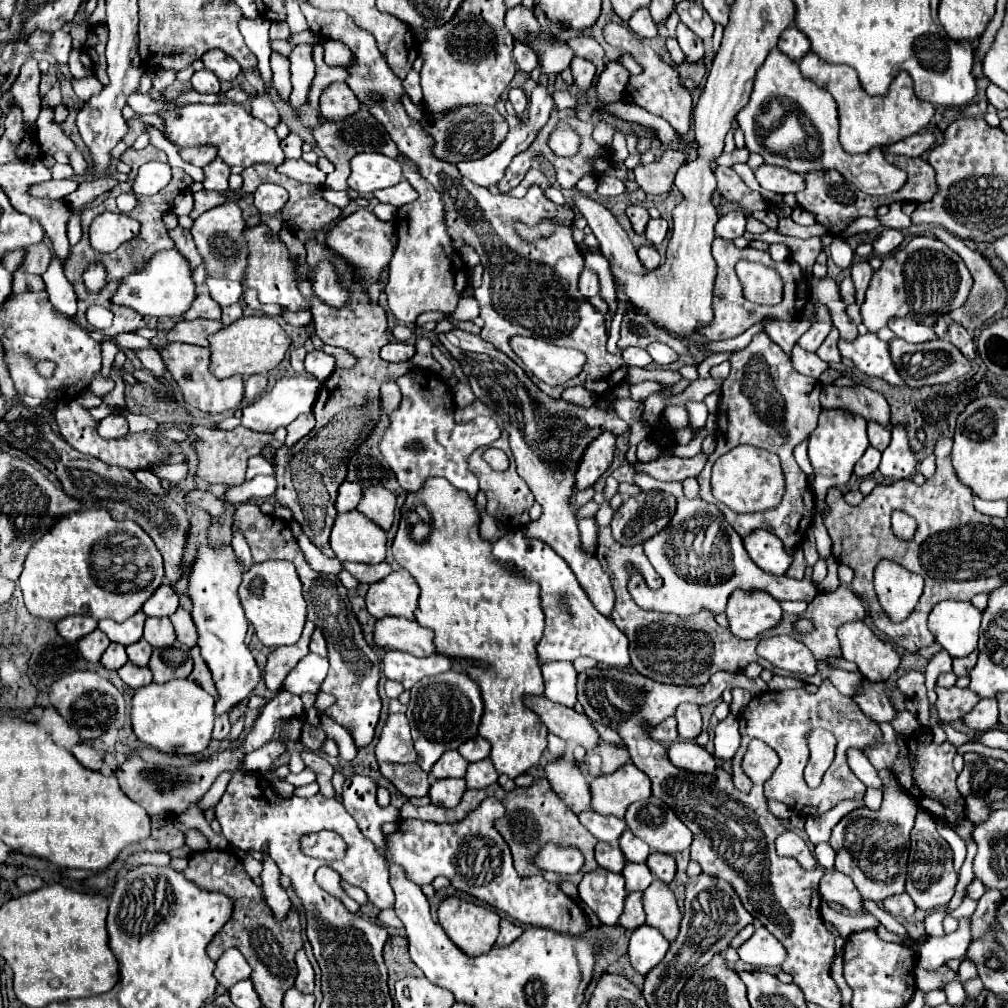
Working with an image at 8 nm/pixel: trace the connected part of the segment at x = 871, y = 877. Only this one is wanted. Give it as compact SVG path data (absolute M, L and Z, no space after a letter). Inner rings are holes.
M885 787L881 809L855 809L833 827L831 847L837 853L835 869L851 877L863 897L883 901L895 893L905 891L909 833L915 825L917 809L917 799L909 791L901 787Z

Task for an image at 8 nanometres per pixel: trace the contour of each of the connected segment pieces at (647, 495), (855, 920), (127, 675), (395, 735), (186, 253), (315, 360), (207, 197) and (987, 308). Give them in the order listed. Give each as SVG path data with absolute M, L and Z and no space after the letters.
M641 491L629 497L613 515L613 539L627 547L643 543L669 523L675 505L675 497L665 491Z
M827 903L821 905L821 917L827 923L833 923L839 929L839 935L845 937L845 939L859 929L877 929L881 925L879 919L875 919L871 913L863 913L863 915L859 915L859 913L839 913L839 911L829 909Z
M131 661L125 663L117 673L119 673L119 677L121 677L129 687L133 687L133 689L145 687L145 685L149 685L149 683L153 681L153 675L151 675L151 671L149 671L147 667L133 665Z
M395 713L389 715L379 741L375 745L375 757L377 761L387 761L387 763L415 763L417 753L411 741L409 725L405 713Z
M175 227L175 229L169 231L169 235L171 235L171 239L175 241L177 251L179 251L187 261L189 261L191 269L195 271L197 265L203 261L203 257L201 257L199 251L195 249L195 243L193 243L193 237L191 237L191 231L181 229L181 227Z
M311 351L305 357L305 371L319 381L325 381L333 373L333 357L323 351Z
M199 191L199 193L193 193L193 199L195 199L195 205L193 205L193 211L189 213L191 219L197 219L203 211L209 211L221 203L225 203L225 195L223 193L215 193L215 191Z
M935 227L935 229L933 229L933 235L935 235L937 239L941 239L947 247L951 247L951 249L965 261L965 265L969 267L969 271L971 271L971 275L973 275L973 279L975 279L975 285L973 285L973 289L971 289L971 293L969 293L965 305L959 307L959 309L955 309L953 313L949 313L949 319L957 321L957 323L963 325L967 331L975 331L975 329L983 327L983 323L989 321L989 319L993 317L993 313L997 313L999 309L1003 309L1003 301L1005 301L1005 297L1007 297L1007 291L1005 291L1001 279L993 273L991 265L987 263L987 259L985 259L981 253L969 249L959 237L951 235L949 231L943 231L941 227Z

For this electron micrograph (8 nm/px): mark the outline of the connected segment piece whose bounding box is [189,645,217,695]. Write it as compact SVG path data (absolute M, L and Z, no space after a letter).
M197 645L191 649L191 655L193 655L193 661L195 661L195 667L193 667L193 673L189 675L189 681L195 681L197 685L201 685L211 695L217 695L213 679L211 679L211 673L209 673L209 667L203 661L203 657L199 655L199 647Z

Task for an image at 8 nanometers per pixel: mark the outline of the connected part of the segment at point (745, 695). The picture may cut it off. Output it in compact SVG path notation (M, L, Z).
M734 688L732 691L732 702L730 704L731 713L735 716L739 716L741 714L741 710L743 710L748 703L751 701L751 694L742 688Z

